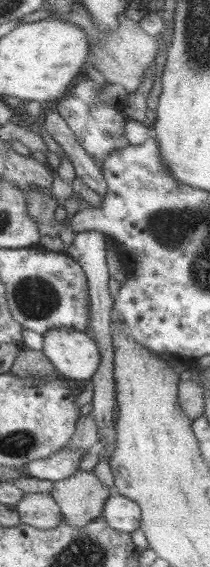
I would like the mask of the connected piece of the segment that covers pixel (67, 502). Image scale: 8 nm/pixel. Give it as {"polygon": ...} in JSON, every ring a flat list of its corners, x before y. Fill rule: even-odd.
{"polygon":[[81,470,61,481,54,481,49,494,59,507,62,521,71,527,85,527,90,521,99,518,107,497,110,497,107,488,97,480,93,472]]}

